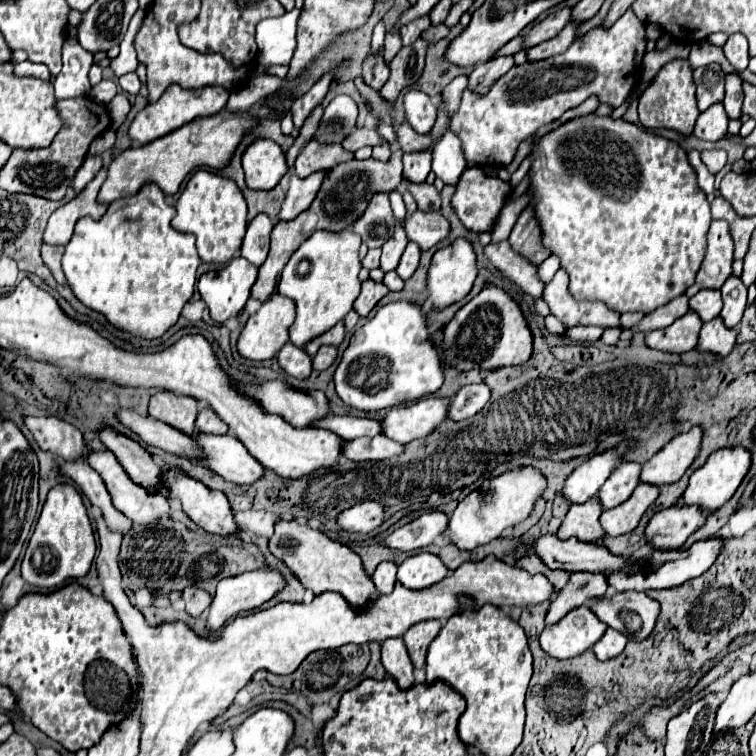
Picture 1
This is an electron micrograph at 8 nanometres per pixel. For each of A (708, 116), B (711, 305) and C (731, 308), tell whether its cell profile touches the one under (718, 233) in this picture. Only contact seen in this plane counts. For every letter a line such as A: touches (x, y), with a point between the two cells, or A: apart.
A: apart
B: touches (702, 290)
C: touches (725, 281)

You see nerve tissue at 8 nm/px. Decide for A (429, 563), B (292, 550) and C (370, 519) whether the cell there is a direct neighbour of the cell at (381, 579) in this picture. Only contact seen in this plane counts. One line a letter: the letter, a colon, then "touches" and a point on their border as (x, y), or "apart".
A: touches (396, 574)
B: touches (374, 585)
C: apart

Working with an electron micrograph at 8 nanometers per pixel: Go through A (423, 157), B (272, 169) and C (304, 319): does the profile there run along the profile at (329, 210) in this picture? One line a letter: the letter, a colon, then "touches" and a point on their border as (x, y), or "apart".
A: touches (402, 167)
B: apart
C: touches (299, 246)

